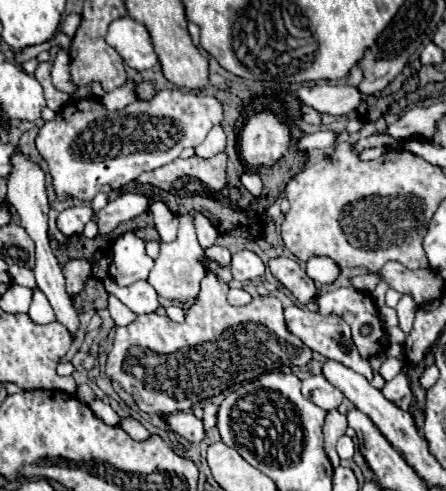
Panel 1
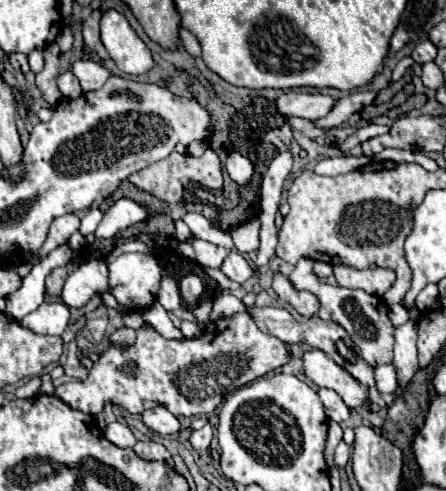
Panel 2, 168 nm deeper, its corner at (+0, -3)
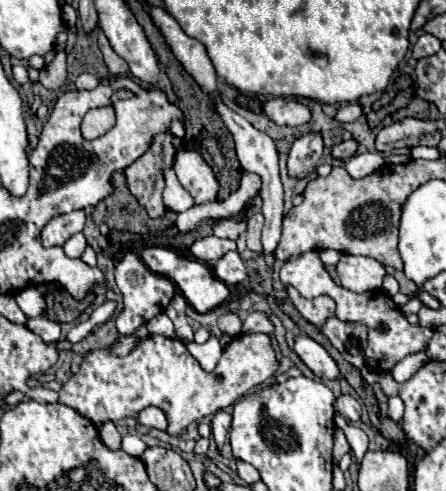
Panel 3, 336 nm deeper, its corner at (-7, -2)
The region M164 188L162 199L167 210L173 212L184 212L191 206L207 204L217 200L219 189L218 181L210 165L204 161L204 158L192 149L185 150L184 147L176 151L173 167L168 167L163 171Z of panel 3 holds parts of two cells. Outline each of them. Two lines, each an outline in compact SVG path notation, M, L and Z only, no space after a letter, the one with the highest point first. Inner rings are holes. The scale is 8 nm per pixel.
M181 147L176 151L173 170L182 188L194 199L194 205L217 200L218 181L210 165L204 161L199 152Z
M168 167L163 171L164 175L164 188L162 192L162 199L166 205L167 210L173 212L184 212L194 205L192 196L182 188L173 167Z

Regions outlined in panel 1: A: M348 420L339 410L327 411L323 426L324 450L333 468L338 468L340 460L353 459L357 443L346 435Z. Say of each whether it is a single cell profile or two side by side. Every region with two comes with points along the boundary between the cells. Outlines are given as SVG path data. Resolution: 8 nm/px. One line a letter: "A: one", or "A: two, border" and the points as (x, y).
A: two, border (345, 435), (335, 444), (335, 451), (340, 459)

